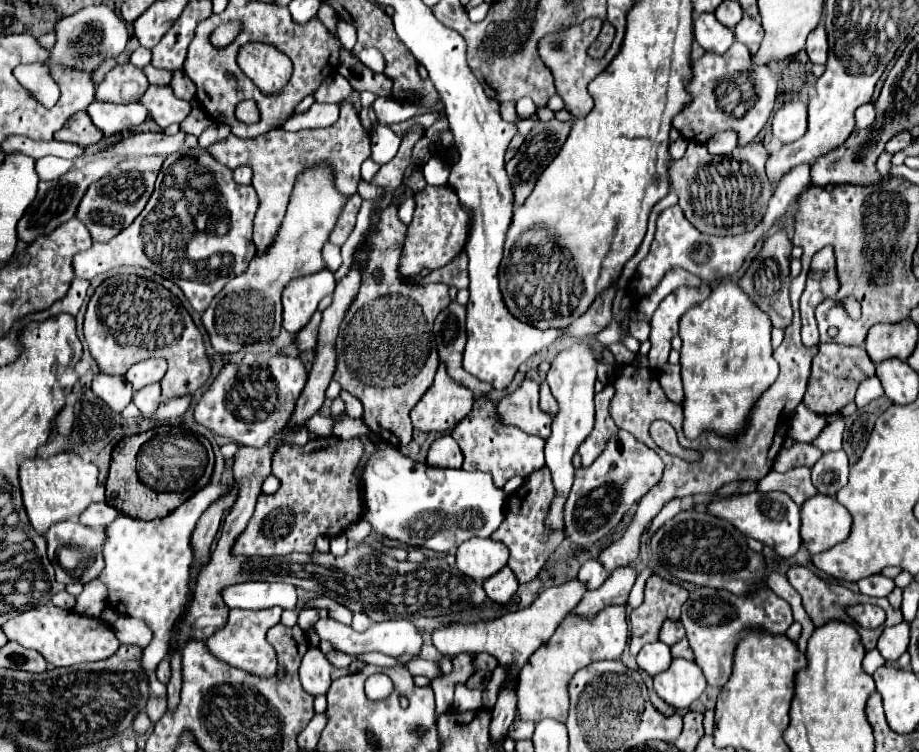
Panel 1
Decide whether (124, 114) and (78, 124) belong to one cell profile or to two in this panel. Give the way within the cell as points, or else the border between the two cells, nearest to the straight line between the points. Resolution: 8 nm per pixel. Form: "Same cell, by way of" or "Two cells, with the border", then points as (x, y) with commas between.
Two cells, with the border (87, 110), (89, 117), (91, 117), (93, 123), (95, 124), (95, 127), (97, 127), (97, 129), (100, 129), (104, 133), (105, 137)

